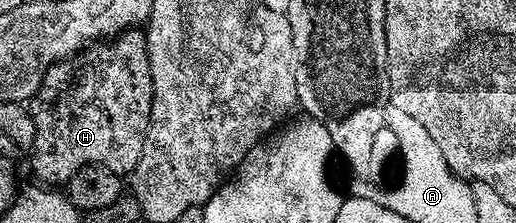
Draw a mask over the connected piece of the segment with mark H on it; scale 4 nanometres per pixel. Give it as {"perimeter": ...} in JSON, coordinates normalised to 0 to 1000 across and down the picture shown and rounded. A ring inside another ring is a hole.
{"perimeter":[[[267,126],[240,135],[211,179],[192,179],[153,224],[138,260],[103,278],[54,475],[66,547],[66,668],[58,677],[54,722],[74,794],[68,803],[81,825],[128,825],[165,744],[200,744],[231,789],[258,785],[279,682],[279,628],[291,570],[297,408],[283,161]]]}

